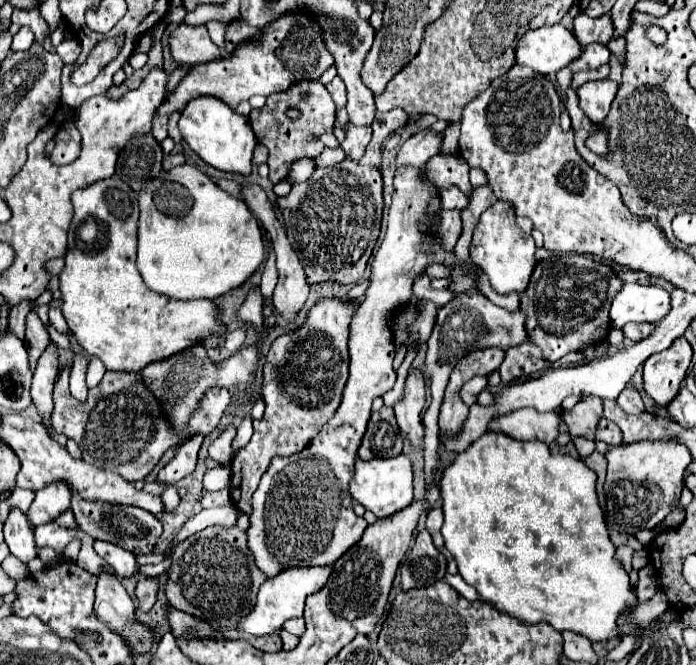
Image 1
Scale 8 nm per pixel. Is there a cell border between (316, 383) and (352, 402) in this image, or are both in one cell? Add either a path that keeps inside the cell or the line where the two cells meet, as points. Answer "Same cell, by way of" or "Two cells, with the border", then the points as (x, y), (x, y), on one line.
Two cells, with the border (320, 430), (323, 428), (323, 425), (327, 424), (327, 421), (331, 420), (331, 417), (337, 412), (341, 404), (343, 389), (349, 378), (350, 356)

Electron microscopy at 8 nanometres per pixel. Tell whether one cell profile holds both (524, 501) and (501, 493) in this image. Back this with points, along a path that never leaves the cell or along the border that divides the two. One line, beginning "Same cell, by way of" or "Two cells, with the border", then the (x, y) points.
Same cell, by way of (514, 496)

